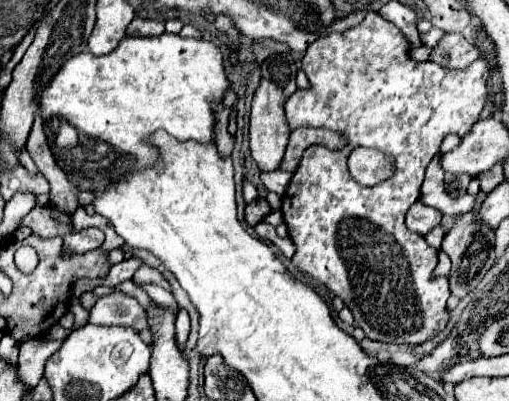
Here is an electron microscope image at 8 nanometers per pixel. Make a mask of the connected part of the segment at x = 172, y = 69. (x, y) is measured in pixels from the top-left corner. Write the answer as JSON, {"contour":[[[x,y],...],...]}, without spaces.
{"contour":[[[162,33],[160,37],[124,37],[116,51],[108,55],[80,53],[64,63],[60,73],[52,79],[48,89],[42,93],[40,115],[44,121],[54,117],[64,117],[80,133],[106,141],[118,155],[132,157],[130,161],[140,161],[140,167],[154,165],[160,159],[160,153],[146,139],[164,129],[178,141],[214,141],[216,111],[212,105],[220,105],[224,95],[230,91],[230,81],[224,71],[224,57],[220,47],[206,39],[182,39],[180,35]]]}

